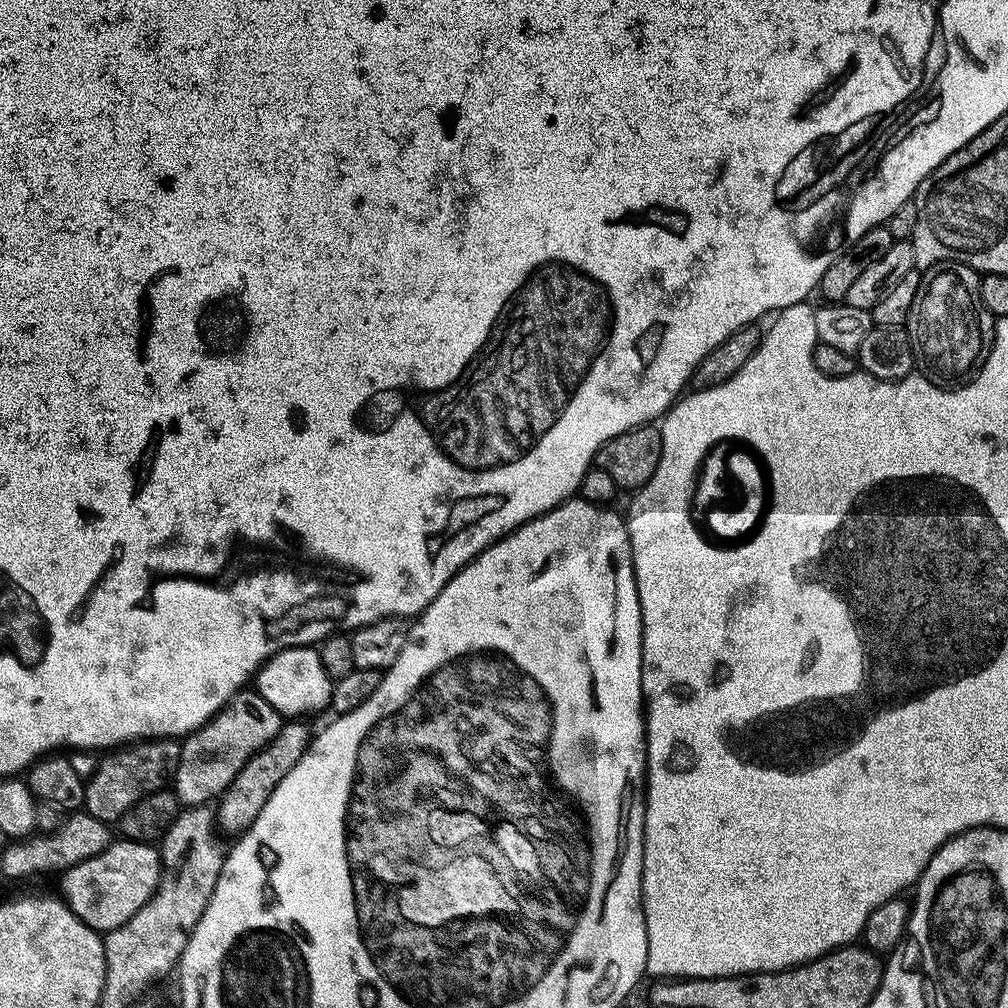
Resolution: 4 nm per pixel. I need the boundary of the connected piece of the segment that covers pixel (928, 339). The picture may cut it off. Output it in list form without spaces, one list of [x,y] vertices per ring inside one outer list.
[[[955,260],[936,264],[921,275],[906,331],[914,346],[919,375],[940,388],[965,388],[976,380],[996,345],[998,320],[982,302],[981,281],[981,273]]]

